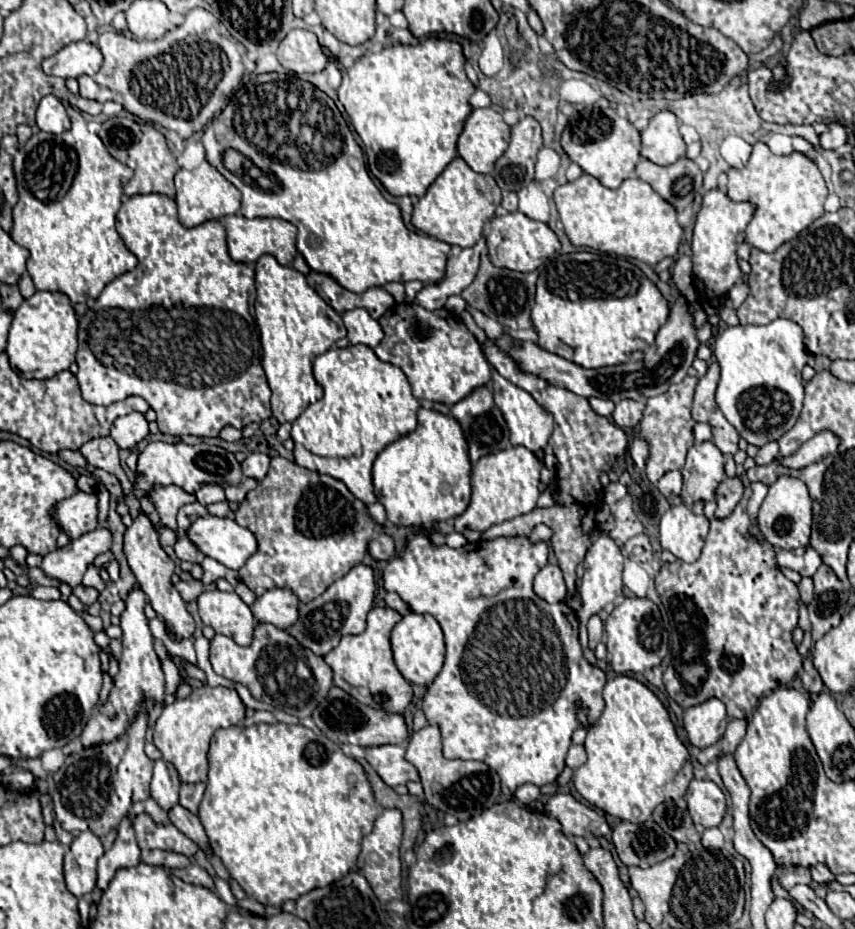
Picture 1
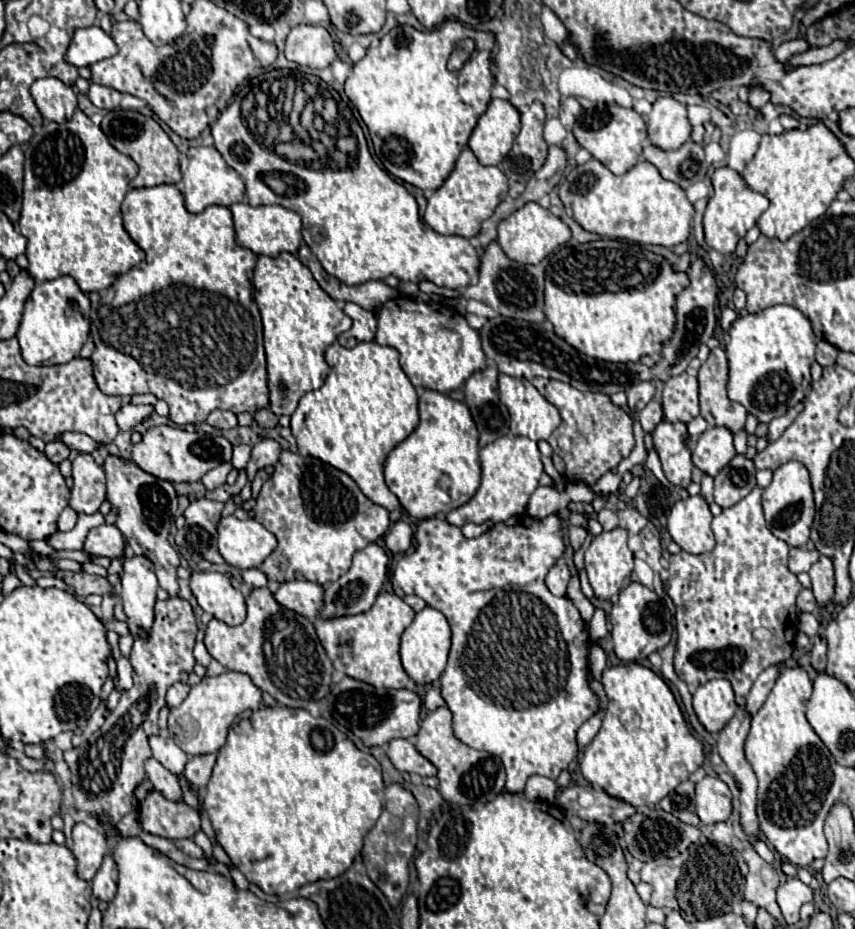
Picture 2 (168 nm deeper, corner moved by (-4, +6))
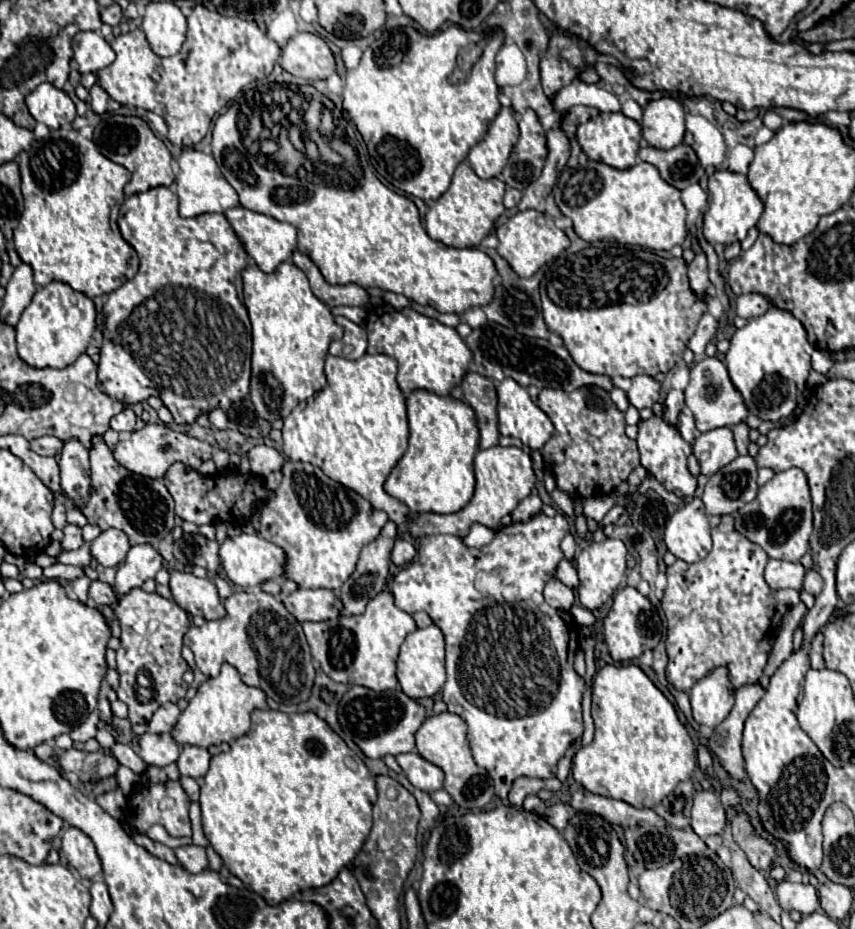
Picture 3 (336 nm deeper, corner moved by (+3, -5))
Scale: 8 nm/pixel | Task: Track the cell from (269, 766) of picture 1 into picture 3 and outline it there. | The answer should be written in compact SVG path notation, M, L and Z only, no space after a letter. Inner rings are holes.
M258 709L252 713L252 729L238 737L236 741L230 743L230 749L226 753L218 753L210 759L210 769L204 775L204 785L200 787L200 811L202 811L202 827L204 827L204 835L210 841L210 845L214 847L214 851L222 857L224 867L238 877L246 887L250 887L254 893L258 893L260 897L264 897L266 903L270 905L278 905L286 899L290 899L292 895L306 891L306 889L316 889L316 887L324 887L326 883L334 881L336 875L348 865L352 863L352 859L356 857L356 853L360 851L360 847L364 845L364 839L370 833L370 827L373 823L373 805L377 800L378 793L376 789L376 779L374 775L368 771L368 767L364 765L364 761L360 761L350 749L348 745L326 725L326 721L322 721L320 717L316 717L314 713L282 713L282 711L272 711L272 709ZM346 759L352 759L354 767L346 763Z

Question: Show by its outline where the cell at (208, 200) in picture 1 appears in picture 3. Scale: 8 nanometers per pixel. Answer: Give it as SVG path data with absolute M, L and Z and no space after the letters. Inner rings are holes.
M182 151L182 155L174 161L176 173L176 193L180 197L180 215L182 217L198 217L202 213L224 213L230 207L238 207L238 193L224 179L212 155L202 151Z

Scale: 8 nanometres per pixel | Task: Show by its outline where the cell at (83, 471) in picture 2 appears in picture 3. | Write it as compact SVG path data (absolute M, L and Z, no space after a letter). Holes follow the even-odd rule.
M70 439L64 443L60 451L60 485L66 497L70 499L70 505L74 509L82 509L82 503L90 499L90 461L88 461L88 449L76 441Z

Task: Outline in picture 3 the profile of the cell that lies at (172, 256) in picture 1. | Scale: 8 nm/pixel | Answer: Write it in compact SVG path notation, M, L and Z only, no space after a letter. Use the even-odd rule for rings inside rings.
M154 187L144 193L136 193L126 197L126 201L120 207L118 215L118 227L126 243L134 247L134 251L140 257L140 269L138 273L126 281L120 289L112 291L104 303L104 329L102 329L102 347L100 347L100 361L98 361L98 387L102 393L110 395L114 401L120 401L124 405L142 403L148 397L158 397L172 413L174 423L194 423L198 415L208 415L212 409L224 409L228 411L234 403L240 403L250 393L250 355L252 355L252 327L248 319L248 311L244 303L238 299L238 289L234 283L238 283L242 269L248 265L248 253L244 251L242 243L238 241L236 233L232 231L228 219L222 213L204 213L192 219L184 219L178 215L178 197L168 187Z

